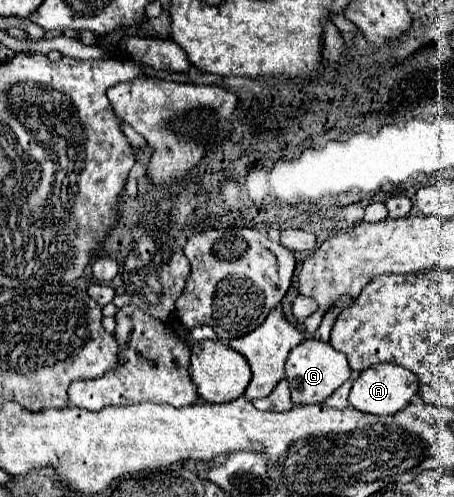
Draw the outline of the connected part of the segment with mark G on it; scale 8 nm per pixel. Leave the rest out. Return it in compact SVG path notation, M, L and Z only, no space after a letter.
M313 337L305 339L303 343L295 345L289 351L289 357L285 361L287 381L291 389L291 399L297 405L309 405L309 403L323 403L339 385L349 381L351 369L347 365L347 359L341 351L333 349L331 343L317 341Z

